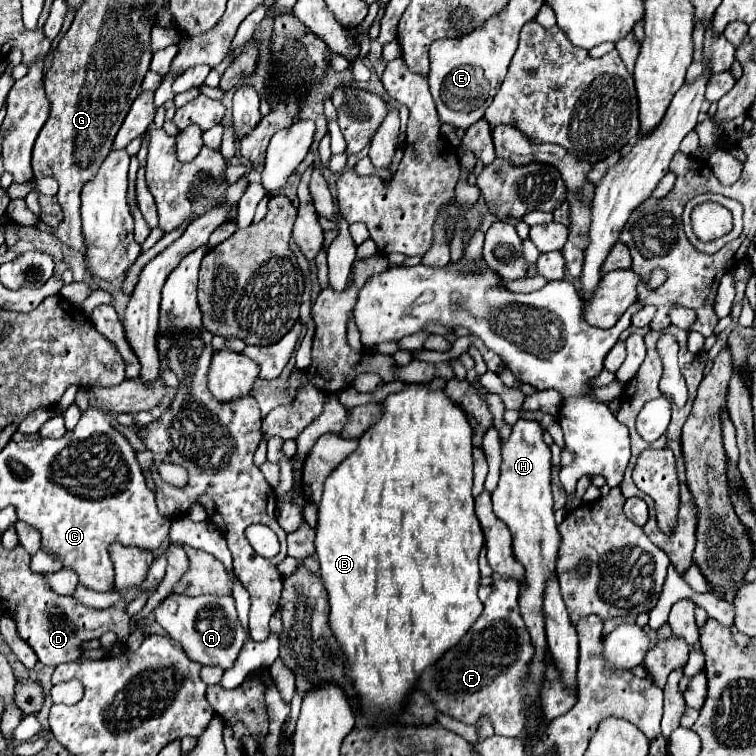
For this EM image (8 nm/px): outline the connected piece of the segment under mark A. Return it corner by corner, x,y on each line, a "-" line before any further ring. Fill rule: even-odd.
171,595
155,609
155,621
163,625
171,639
183,645
185,653
203,665
219,665
223,669
233,667
243,641
247,639
235,611
233,597
185,597
185,595

